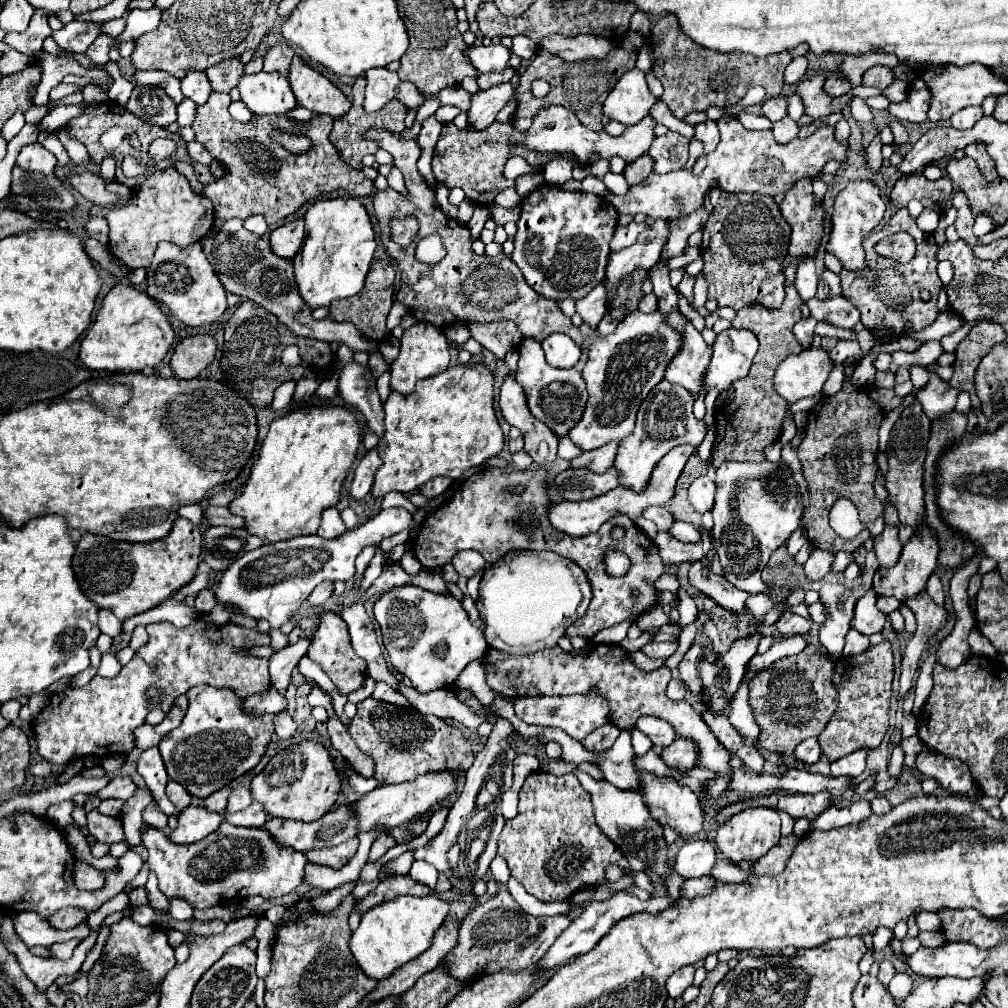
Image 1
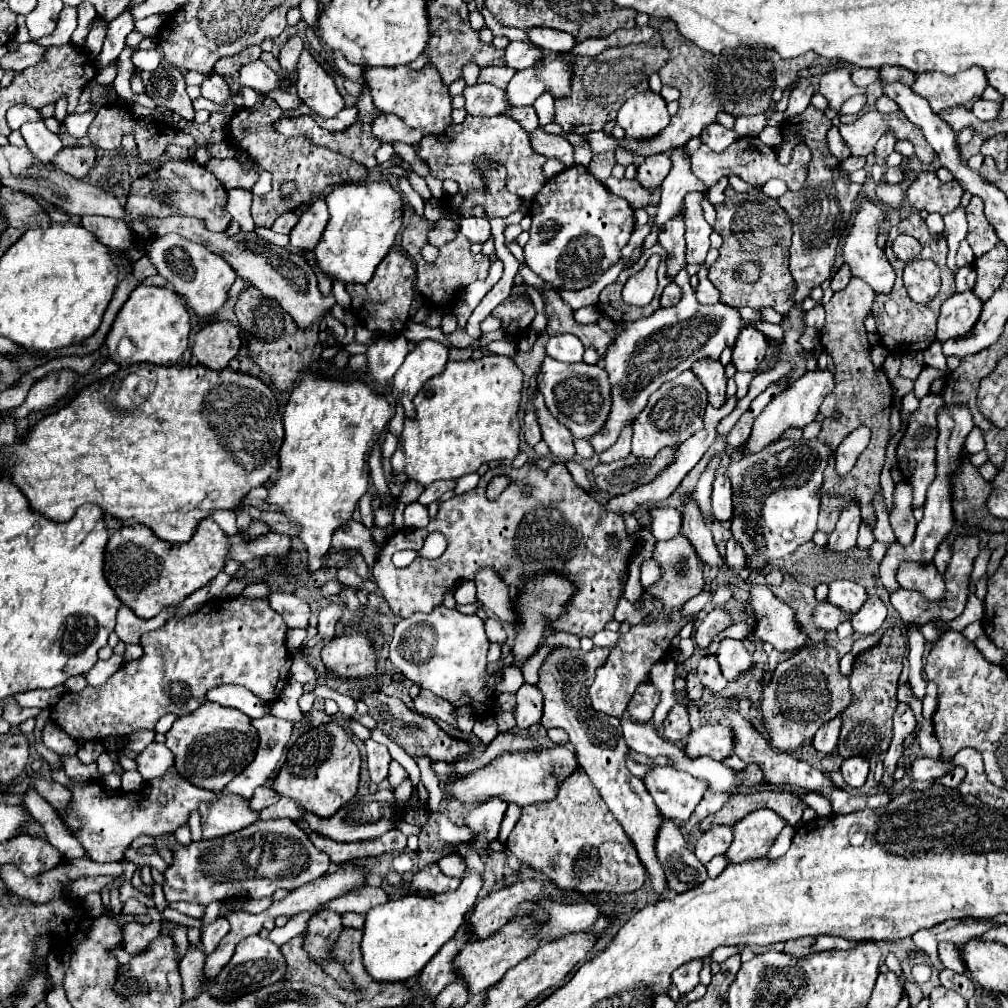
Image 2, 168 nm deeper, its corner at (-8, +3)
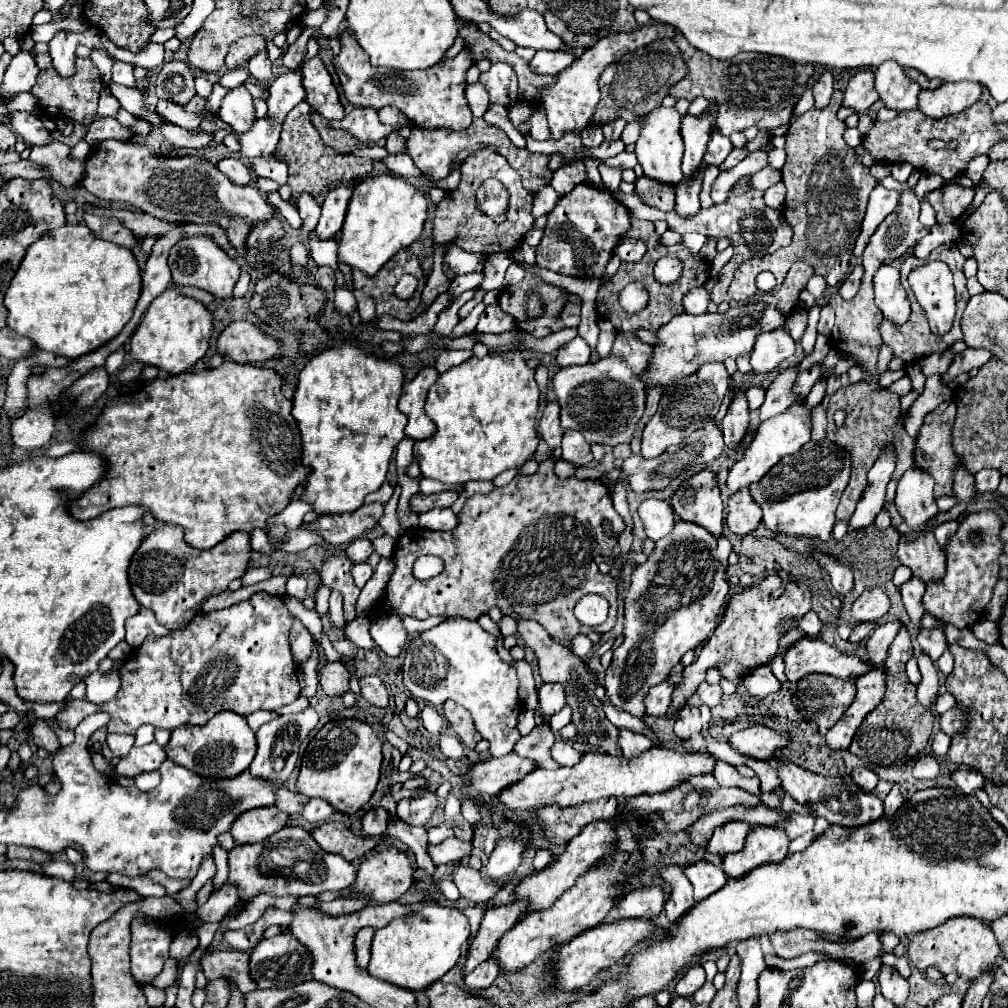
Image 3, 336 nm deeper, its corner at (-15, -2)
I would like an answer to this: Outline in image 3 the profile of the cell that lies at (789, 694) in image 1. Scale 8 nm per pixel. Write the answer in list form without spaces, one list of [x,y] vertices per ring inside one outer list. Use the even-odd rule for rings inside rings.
[[[810,674],[796,684],[796,698],[800,700],[798,710],[808,722],[814,722],[822,734],[840,720],[840,716],[854,702],[854,696],[856,696],[856,684],[852,680],[838,680],[824,674]]]

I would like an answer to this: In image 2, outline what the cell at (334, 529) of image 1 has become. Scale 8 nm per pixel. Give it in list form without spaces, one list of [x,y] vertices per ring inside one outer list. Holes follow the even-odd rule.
[[[349,519],[345,525],[341,525],[335,533],[333,533],[333,541],[331,541],[333,549],[361,549],[361,553],[365,555],[368,569],[372,572],[375,563],[375,541],[369,533],[369,529],[355,519]]]

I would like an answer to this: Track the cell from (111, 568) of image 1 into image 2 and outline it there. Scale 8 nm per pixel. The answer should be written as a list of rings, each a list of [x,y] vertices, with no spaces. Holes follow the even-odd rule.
[[[213,519],[201,521],[187,543],[161,541],[145,525],[125,525],[111,533],[105,547],[103,573],[121,603],[141,619],[155,617],[163,607],[181,603],[195,589],[205,587],[225,565],[229,543]]]

